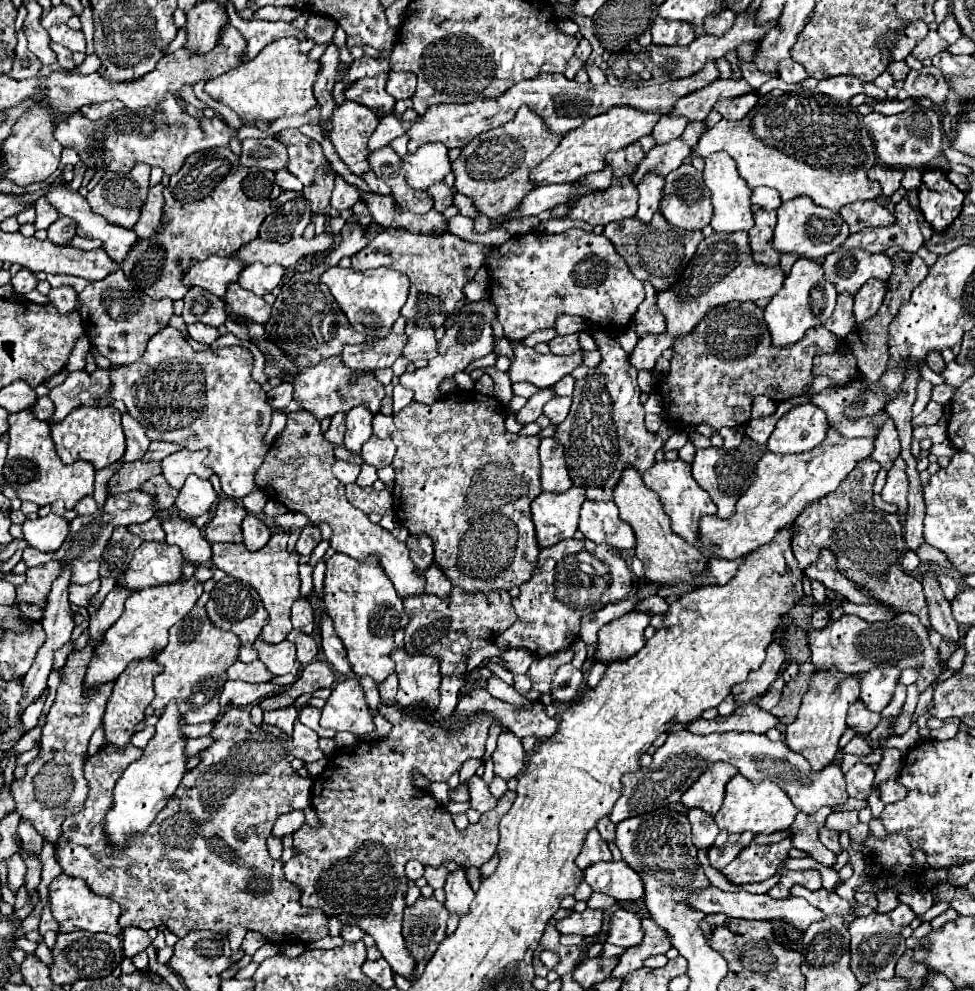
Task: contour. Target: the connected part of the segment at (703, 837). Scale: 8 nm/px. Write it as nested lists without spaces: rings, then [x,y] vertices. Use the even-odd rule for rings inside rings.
[[[690,810],[690,812],[688,812],[688,820],[692,822],[694,846],[696,846],[698,850],[708,848],[708,846],[714,842],[714,838],[718,836],[718,832],[720,832],[720,830],[716,828],[714,820],[708,818],[708,816],[704,816],[702,810]]]

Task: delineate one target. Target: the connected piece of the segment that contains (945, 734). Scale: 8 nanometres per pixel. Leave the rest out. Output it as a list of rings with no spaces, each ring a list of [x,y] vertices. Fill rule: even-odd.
[[[944,724],[940,730],[932,730],[930,736],[936,740],[948,740],[948,738],[954,738],[956,732],[958,732],[956,724]]]

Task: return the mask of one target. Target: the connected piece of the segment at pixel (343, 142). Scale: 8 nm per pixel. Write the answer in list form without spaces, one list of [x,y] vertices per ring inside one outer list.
[[[346,100],[334,110],[330,142],[334,144],[338,156],[348,164],[348,168],[362,176],[370,170],[368,164],[368,140],[378,126],[376,112],[360,106],[358,102]]]

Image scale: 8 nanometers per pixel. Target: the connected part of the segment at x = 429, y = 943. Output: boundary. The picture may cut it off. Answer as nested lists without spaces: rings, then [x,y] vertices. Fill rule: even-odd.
[[[420,896],[412,906],[404,908],[402,934],[416,962],[432,958],[438,944],[446,938],[448,910],[434,898]]]

